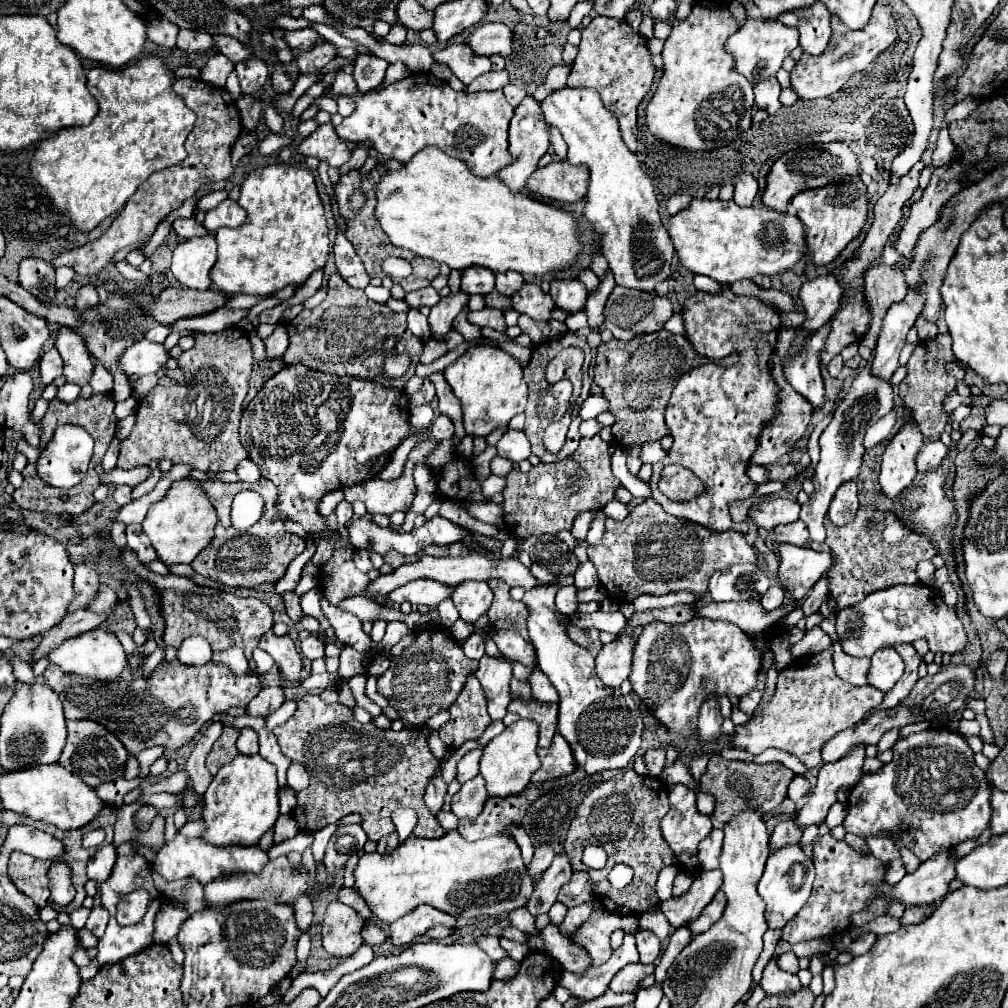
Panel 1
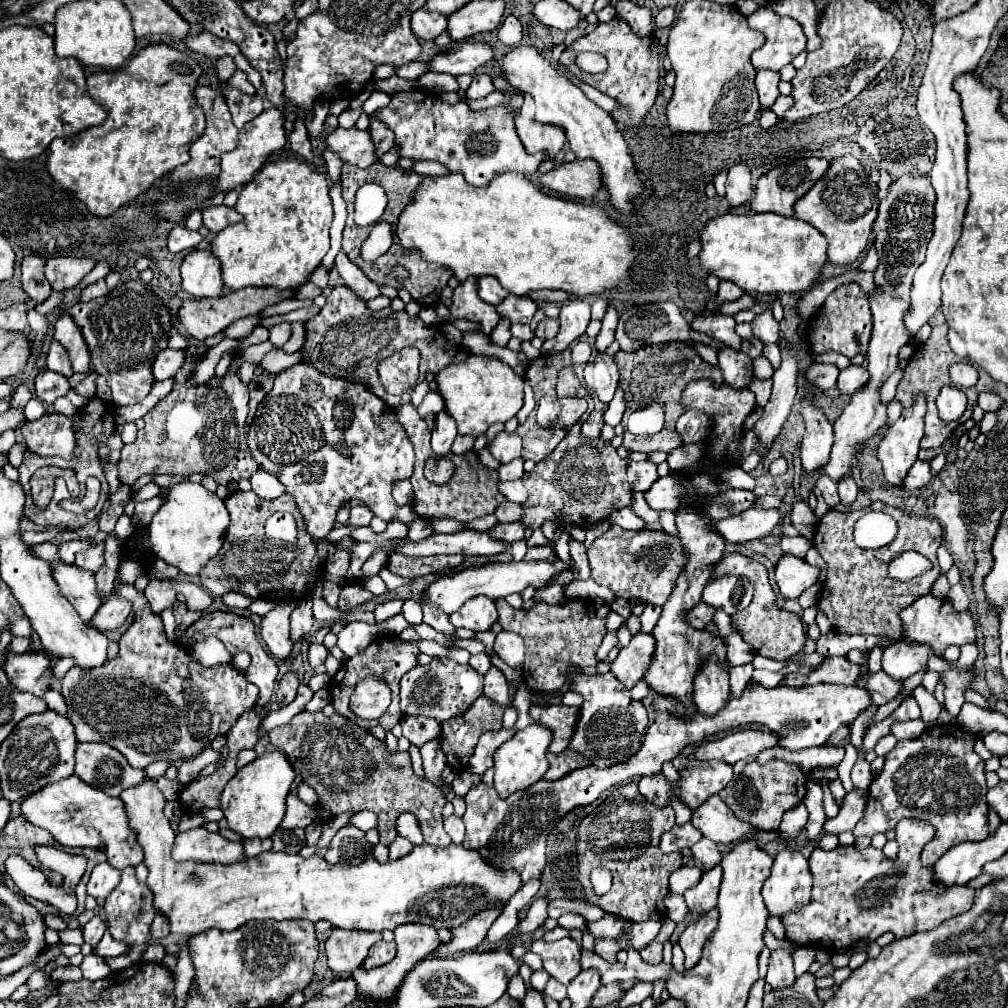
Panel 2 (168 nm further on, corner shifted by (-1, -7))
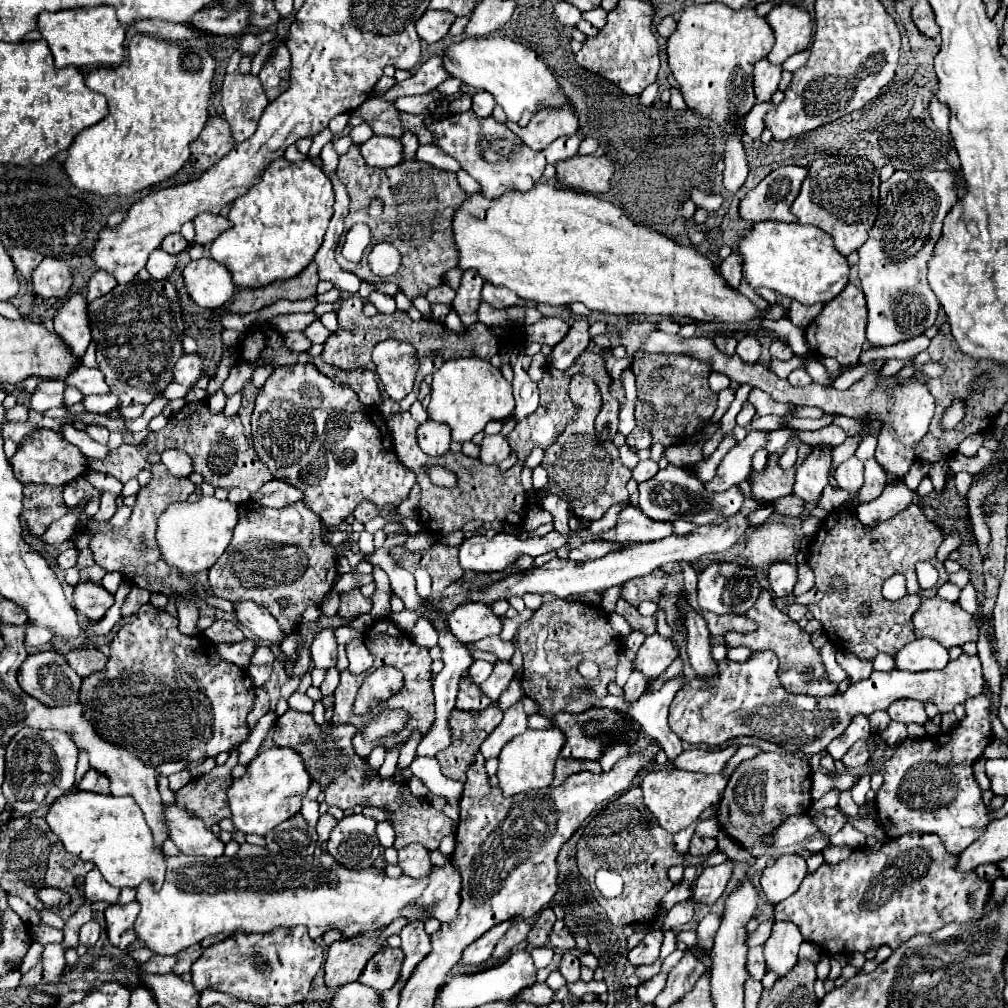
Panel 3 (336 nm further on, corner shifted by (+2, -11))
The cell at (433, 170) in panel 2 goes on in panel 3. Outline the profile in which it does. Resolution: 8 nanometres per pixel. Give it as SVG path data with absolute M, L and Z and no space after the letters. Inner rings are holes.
M460 170L456 173L458 182L462 189L464 189L469 194L482 193L480 184L473 179L467 172Z

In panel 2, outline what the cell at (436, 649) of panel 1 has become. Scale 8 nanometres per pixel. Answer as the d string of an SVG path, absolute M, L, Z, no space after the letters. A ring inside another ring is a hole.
M434 658L428 666L416 666L404 674L400 682L400 708L404 714L412 716L430 716L438 722L450 720L464 714L466 708L482 694L484 680L468 664L458 664L448 658Z

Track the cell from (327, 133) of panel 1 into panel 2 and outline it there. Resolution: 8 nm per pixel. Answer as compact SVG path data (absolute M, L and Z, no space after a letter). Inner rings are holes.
M336 128L332 134L328 134L326 142L328 142L328 148L340 154L344 162L356 164L358 168L368 168L378 160L376 146L370 138L370 132L362 132L356 128L350 128L350 130Z

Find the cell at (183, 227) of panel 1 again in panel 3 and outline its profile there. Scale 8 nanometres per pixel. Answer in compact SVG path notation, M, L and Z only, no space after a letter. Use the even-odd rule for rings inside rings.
M177 232L177 234L169 234L163 242L161 242L161 250L165 250L167 254L181 254L183 250L187 250L189 242Z

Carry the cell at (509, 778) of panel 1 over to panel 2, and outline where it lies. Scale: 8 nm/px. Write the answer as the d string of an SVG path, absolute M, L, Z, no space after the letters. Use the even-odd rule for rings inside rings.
M532 724L524 730L518 730L508 742L504 742L494 756L494 788L498 790L498 794L508 798L516 790L526 790L534 782L538 782L548 770L546 752L550 744L552 744L552 730L540 724Z

